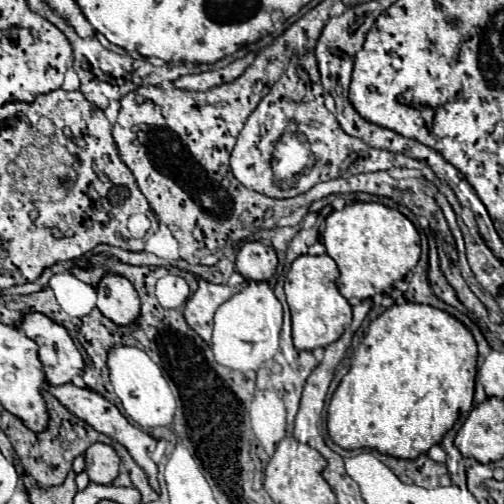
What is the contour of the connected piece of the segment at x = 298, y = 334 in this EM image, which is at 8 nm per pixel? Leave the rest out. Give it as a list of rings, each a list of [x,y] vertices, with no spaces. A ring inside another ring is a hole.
[[[329,254],[299,256],[285,278],[285,294],[292,322],[292,338],[297,350],[315,350],[337,340],[351,326],[351,306],[341,296],[335,280],[339,268]]]

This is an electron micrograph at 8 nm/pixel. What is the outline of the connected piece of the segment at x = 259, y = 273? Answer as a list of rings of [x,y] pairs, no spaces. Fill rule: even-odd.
[[[259,240],[245,242],[237,254],[237,270],[247,280],[269,280],[277,268],[277,254],[273,246]]]

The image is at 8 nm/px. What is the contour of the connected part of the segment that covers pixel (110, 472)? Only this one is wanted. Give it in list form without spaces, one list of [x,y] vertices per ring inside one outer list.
[[[95,442],[85,452],[85,470],[93,482],[109,484],[119,474],[119,456],[109,444]]]

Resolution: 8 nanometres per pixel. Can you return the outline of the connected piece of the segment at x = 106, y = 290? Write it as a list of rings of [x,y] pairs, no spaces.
[[[107,272],[97,284],[97,308],[119,326],[131,324],[139,316],[139,296],[127,278]]]

